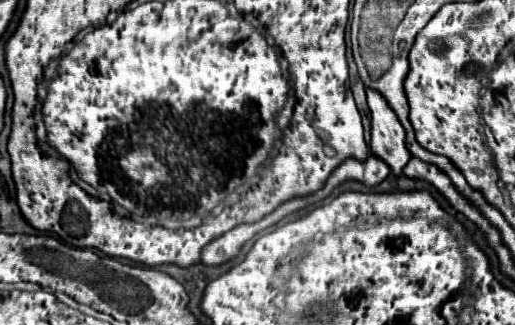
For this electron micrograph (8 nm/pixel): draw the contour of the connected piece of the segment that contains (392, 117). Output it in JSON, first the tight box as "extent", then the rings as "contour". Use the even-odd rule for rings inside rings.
{"extent":[367,87,411,175],"contour":[[[367,87],[367,103],[373,115],[369,149],[379,155],[395,175],[399,175],[411,157],[405,143],[405,129],[399,123],[395,111],[391,111],[391,105],[381,95],[381,91]]]}

